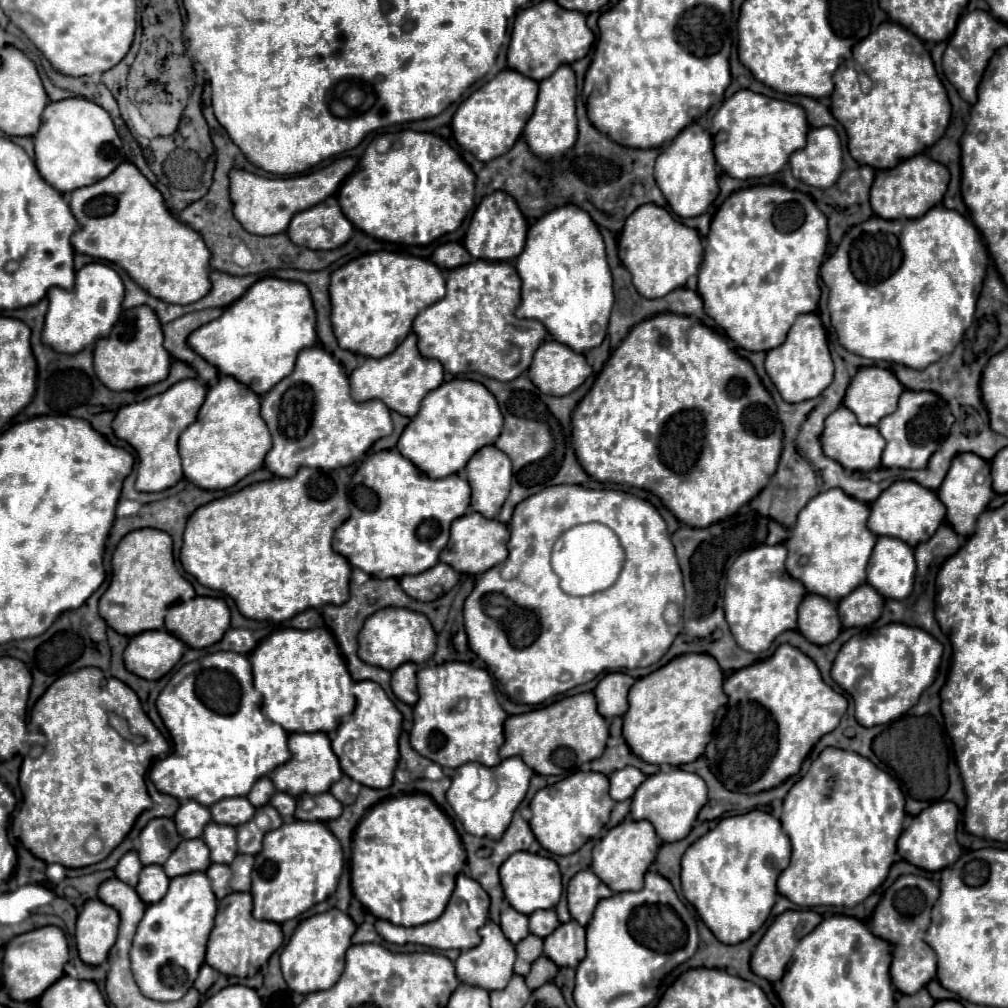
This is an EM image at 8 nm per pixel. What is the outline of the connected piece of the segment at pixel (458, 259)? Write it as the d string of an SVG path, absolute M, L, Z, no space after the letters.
M443 243L435 249L431 261L441 269L455 269L473 261L467 249L461 243Z

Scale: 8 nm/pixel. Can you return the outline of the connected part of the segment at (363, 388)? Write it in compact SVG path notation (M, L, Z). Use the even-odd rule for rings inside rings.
M409 333L407 339L391 355L381 359L367 359L361 367L357 367L351 373L351 397L359 403L379 399L389 409L405 417L415 417L421 399L431 389L437 389L441 383L443 383L443 367L439 365L439 361L421 359L417 351L417 337L415 333Z

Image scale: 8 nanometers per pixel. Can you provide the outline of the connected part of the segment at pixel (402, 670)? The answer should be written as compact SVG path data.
M403 663L399 669L393 671L391 679L391 689L395 697L407 705L415 705L419 695L417 695L417 665L415 663Z

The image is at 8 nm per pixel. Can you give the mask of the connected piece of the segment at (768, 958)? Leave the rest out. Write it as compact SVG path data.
M785 911L773 921L751 955L751 971L755 975L767 979L769 983L783 977L785 967L791 961L791 951L797 943L795 927L799 921L799 911Z

